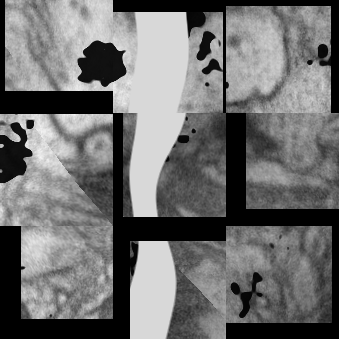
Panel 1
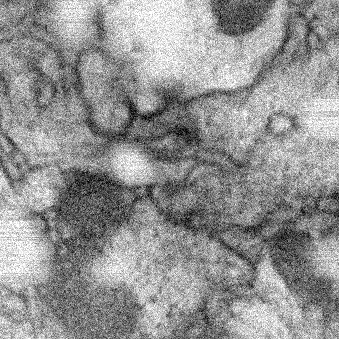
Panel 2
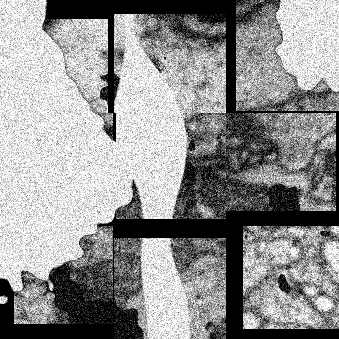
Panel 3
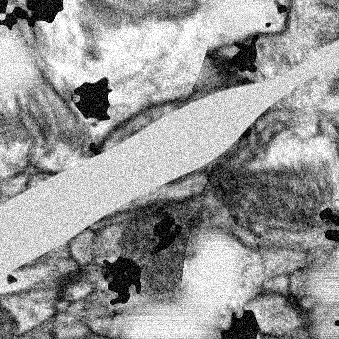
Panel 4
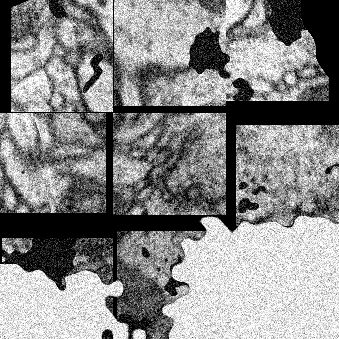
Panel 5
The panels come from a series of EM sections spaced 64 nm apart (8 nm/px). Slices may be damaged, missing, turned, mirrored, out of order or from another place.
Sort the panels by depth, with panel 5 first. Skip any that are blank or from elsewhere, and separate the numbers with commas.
5, 2, 1, 3, 4

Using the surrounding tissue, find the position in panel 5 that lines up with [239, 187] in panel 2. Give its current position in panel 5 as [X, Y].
[242, 176]

